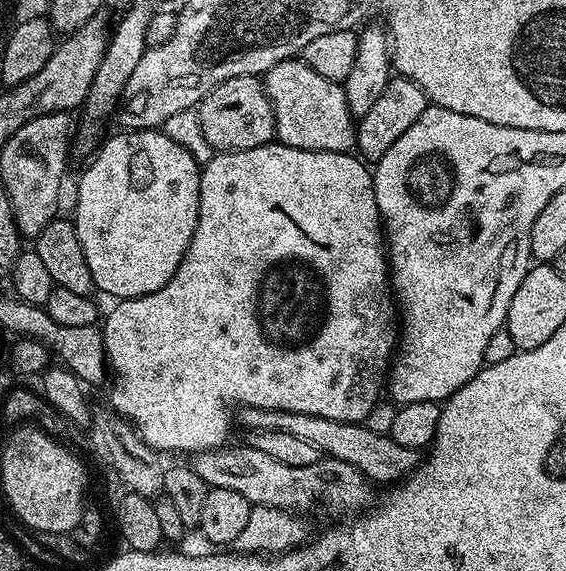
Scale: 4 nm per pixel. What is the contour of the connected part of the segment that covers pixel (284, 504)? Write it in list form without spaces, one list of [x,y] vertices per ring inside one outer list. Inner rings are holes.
[[[251,444],[231,446],[218,450],[202,450],[191,455],[192,470],[198,472],[198,476],[202,476],[202,480],[209,488],[230,488],[230,492],[242,492],[242,496],[246,496],[246,500],[253,506],[273,506],[289,512],[308,510],[319,502],[332,510],[360,510],[356,512],[367,511],[373,505],[373,483],[368,481],[368,477],[361,470],[342,460],[321,457],[319,462],[294,468],[290,464],[282,464],[279,460],[274,460],[274,456],[266,456],[266,452],[258,452],[258,448],[254,448]]]

